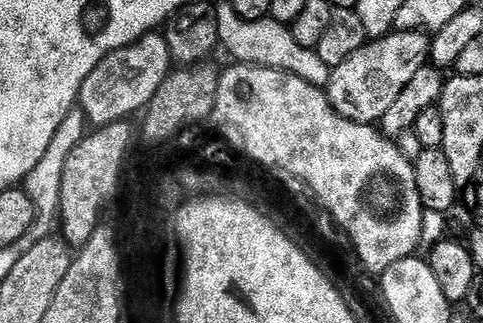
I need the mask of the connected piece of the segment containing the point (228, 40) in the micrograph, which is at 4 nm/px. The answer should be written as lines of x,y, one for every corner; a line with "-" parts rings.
269,18
257,20
251,24
236,24
232,30
222,28
218,43
239,64
253,64
255,68
271,68
288,74
296,74
296,78
304,78
312,86
325,89
332,80
332,70
320,59
320,54
308,46
300,46
296,38
292,38
289,27

